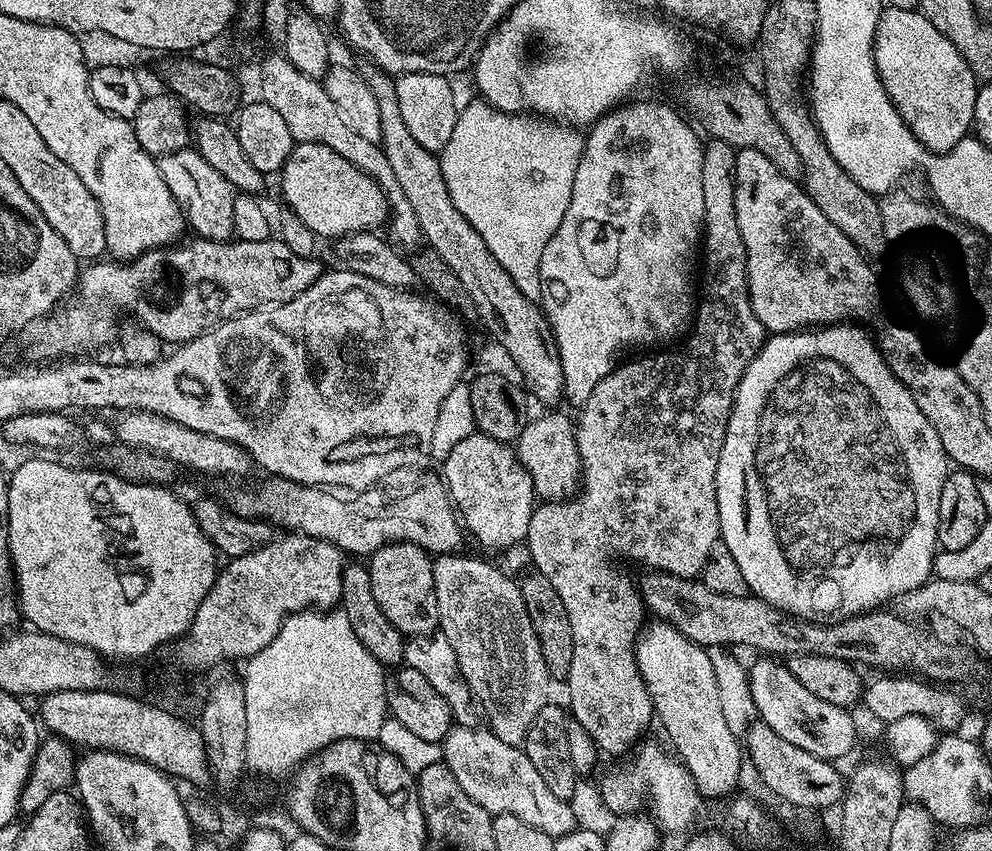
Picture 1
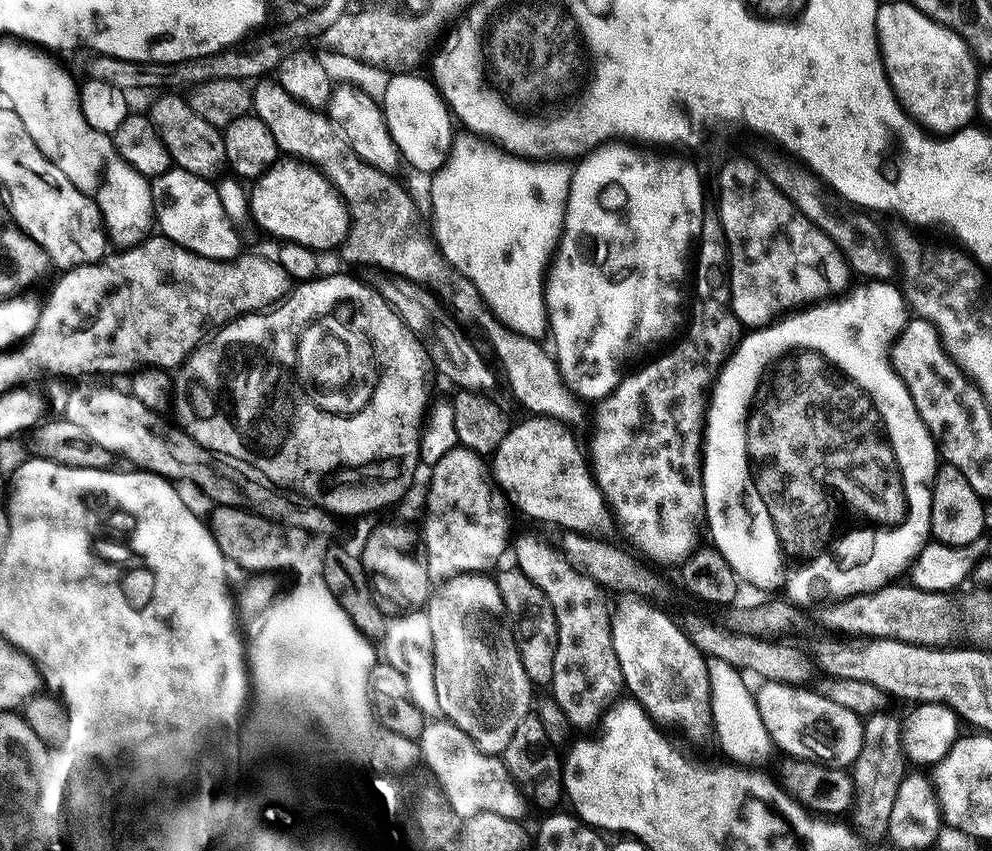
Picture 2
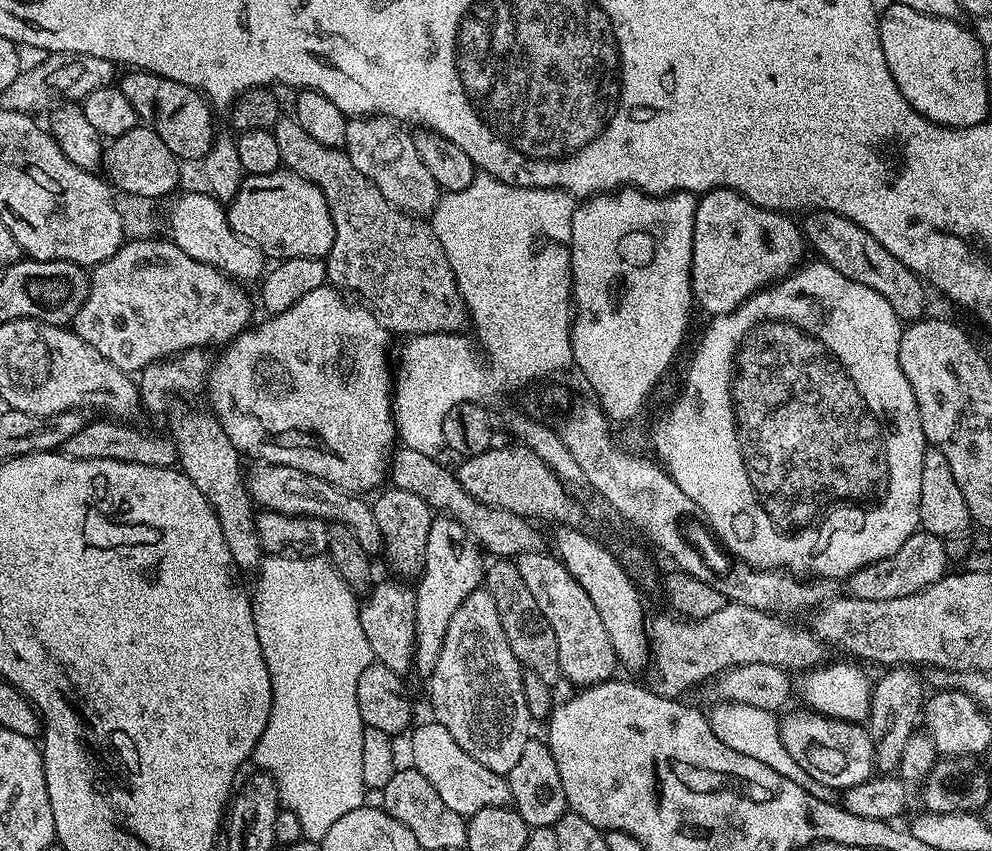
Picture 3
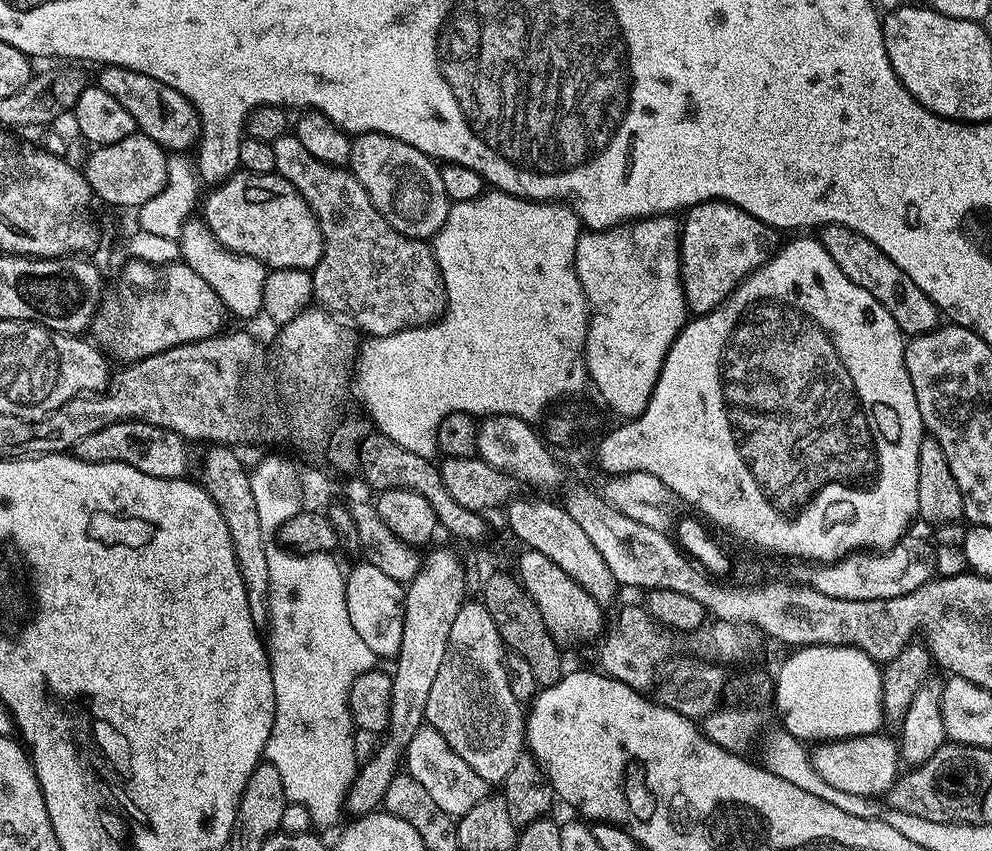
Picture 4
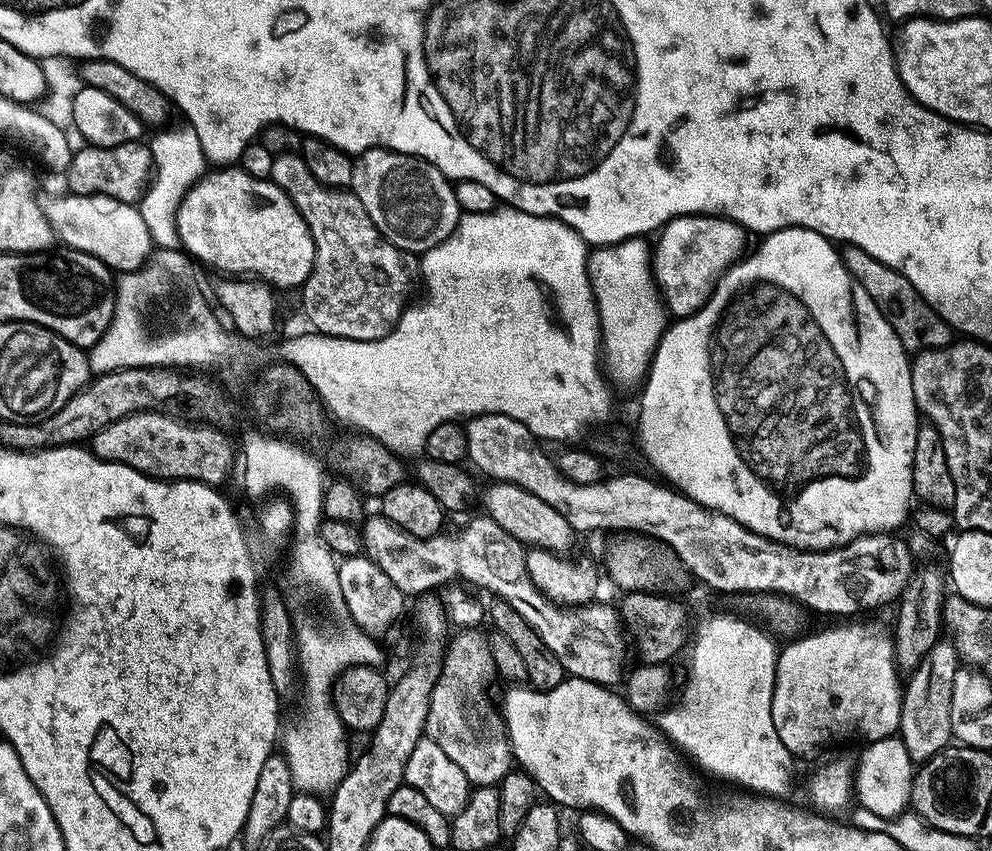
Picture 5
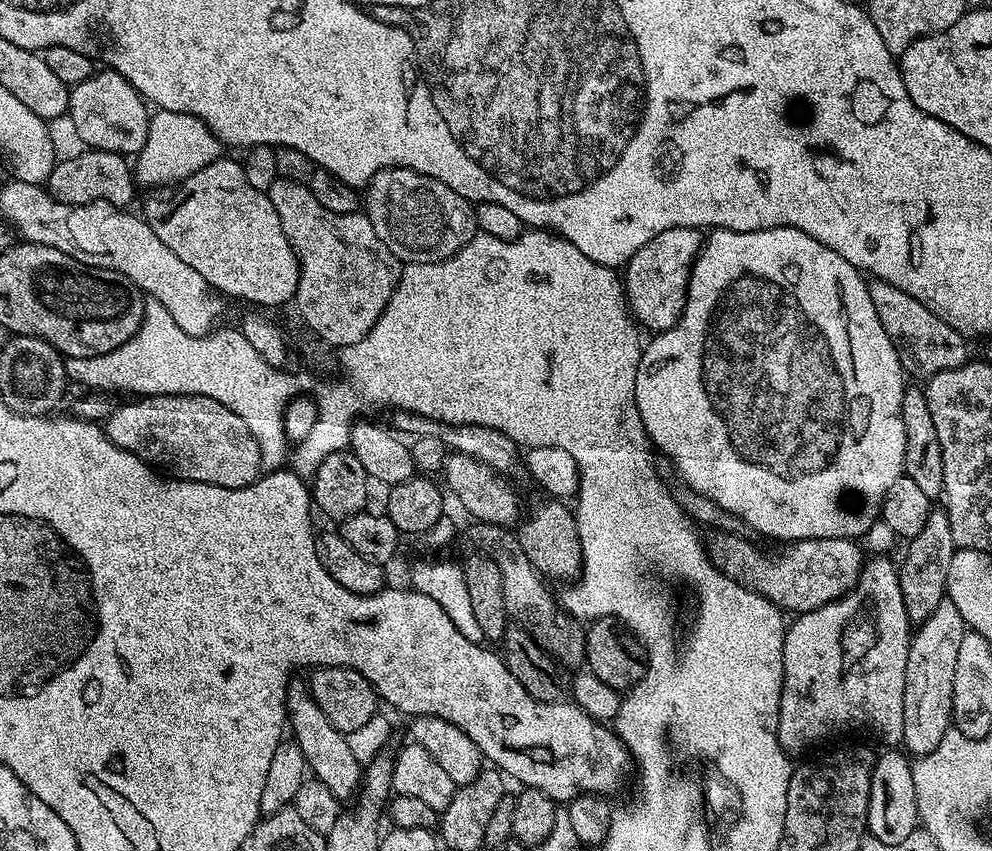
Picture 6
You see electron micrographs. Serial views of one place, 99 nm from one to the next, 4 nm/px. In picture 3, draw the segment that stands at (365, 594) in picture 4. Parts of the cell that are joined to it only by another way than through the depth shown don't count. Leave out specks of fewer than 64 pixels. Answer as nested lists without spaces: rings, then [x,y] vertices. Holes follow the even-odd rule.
[[[394,582],[375,583],[367,596],[361,601],[359,621],[362,623],[362,630],[370,644],[373,657],[387,670],[396,675],[405,675],[405,671],[413,665],[415,659],[416,644],[416,594],[409,587],[400,586]]]

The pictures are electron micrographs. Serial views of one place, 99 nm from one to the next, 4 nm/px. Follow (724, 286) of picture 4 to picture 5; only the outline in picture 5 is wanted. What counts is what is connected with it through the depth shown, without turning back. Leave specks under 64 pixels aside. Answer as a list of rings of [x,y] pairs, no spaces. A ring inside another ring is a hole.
[[[673,216],[659,229],[650,252],[652,275],[665,309],[673,317],[692,316],[708,301],[720,273],[745,251],[744,236],[741,224],[723,216]]]

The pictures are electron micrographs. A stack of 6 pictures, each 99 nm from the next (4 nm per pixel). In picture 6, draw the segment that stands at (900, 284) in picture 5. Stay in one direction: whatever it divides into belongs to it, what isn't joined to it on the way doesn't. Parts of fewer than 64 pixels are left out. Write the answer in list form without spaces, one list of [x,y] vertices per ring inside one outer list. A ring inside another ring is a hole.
[[[872,278],[867,281],[867,285],[870,302],[874,302],[874,311],[878,314],[878,322],[882,322],[905,369],[913,368],[921,372],[921,377],[927,378],[936,372],[969,363],[969,341],[961,332],[942,322],[942,318],[938,318],[938,314],[934,314],[925,304],[918,302],[918,298],[906,294],[906,290],[898,290],[898,286],[888,284],[885,280]]]

